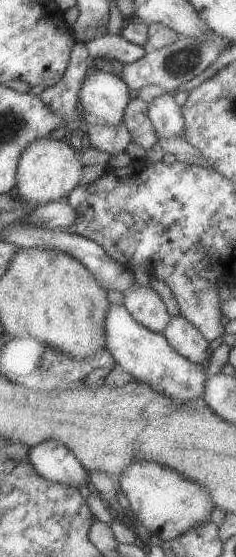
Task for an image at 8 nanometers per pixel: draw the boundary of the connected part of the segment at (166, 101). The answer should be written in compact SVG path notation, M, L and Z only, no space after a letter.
M162 92L148 104L148 118L156 130L158 138L172 138L180 136L184 130L184 116L182 108L174 102L172 94Z

